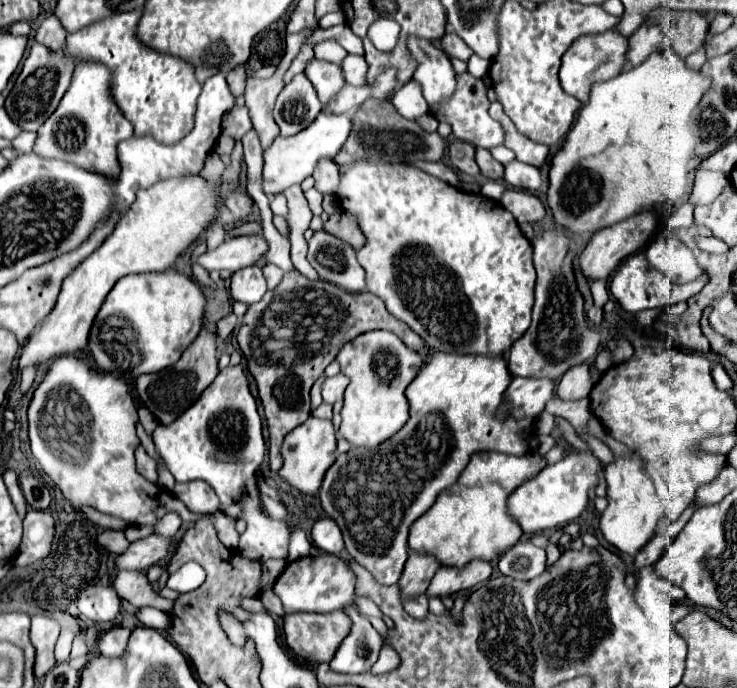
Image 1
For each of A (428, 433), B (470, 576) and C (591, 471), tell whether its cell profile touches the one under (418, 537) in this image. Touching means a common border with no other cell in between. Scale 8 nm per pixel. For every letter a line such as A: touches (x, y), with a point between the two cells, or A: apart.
A: touches (456, 481)
B: touches (467, 562)
C: touches (512, 491)

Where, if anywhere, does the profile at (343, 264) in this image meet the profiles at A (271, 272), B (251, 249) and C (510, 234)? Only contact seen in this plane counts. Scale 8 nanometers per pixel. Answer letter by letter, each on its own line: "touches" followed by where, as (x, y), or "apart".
A: apart
B: apart
C: touches (362, 269)

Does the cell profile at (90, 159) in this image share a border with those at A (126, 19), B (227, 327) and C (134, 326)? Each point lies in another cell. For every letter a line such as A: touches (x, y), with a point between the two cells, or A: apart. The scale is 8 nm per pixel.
A: touches (112, 89)
B: apart
C: apart

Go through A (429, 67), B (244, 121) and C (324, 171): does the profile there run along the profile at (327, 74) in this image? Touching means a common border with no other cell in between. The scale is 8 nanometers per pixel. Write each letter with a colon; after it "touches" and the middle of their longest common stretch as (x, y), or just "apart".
A: apart
B: apart
C: apart

